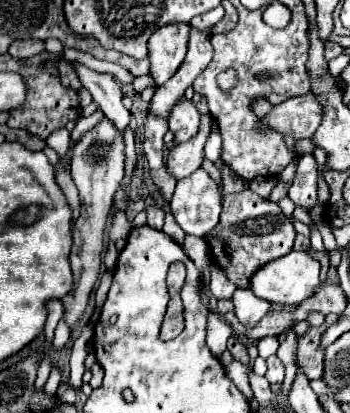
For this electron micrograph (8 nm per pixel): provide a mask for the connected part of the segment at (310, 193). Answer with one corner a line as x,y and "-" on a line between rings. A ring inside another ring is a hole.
312,153
300,155
296,165
294,181
288,189
288,197
306,209
310,209
316,203
316,181
318,181
318,169
316,159

